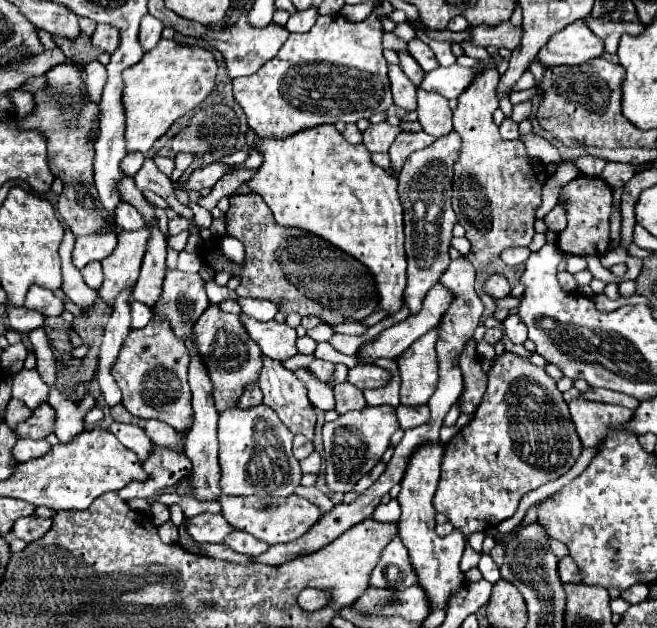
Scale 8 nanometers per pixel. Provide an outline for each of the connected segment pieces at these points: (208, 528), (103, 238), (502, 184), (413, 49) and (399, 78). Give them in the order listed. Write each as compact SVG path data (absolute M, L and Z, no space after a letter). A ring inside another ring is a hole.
M198 514L188 520L188 532L196 542L224 542L232 526L220 514Z
M116 230L80 236L80 238L76 238L76 246L72 250L72 262L76 268L82 268L88 262L104 260L114 252L116 244L118 244L118 232Z
M478 62L474 68L484 68L484 76L476 76L472 80L472 88L468 92L462 92L458 96L458 108L454 110L454 130L462 138L462 152L454 166L454 212L458 222L466 228L466 238L472 244L472 254L478 262L488 264L500 258L502 250L512 246L528 246L534 236L534 220L536 210L540 206L540 190L546 182L546 164L538 158L530 158L524 144L520 140L502 140L498 134L498 126L492 120L492 112L498 108L496 100L496 84L500 80L500 74L496 66Z
M414 38L408 42L408 52L416 58L416 62L422 66L424 72L430 72L438 66L436 58L434 58L434 52L428 44L424 44L420 38Z
M388 64L388 78L390 78L394 104L408 112L416 110L416 86L412 84L412 80L408 80L408 76L404 76L398 64Z

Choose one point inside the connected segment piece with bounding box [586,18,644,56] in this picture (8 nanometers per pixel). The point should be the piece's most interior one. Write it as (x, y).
(609, 32)

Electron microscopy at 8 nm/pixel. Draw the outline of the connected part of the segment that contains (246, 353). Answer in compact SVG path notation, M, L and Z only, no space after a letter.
M210 304L204 310L204 316L194 326L194 336L198 344L198 352L202 354L208 374L214 384L214 400L218 410L226 410L240 398L242 390L250 382L258 382L258 372L262 366L262 352L260 348L248 338L242 322L238 316L224 312L218 304Z

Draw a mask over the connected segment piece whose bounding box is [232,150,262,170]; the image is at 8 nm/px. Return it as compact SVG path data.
M251 150L247 160L240 165L233 165L233 169L257 169L262 164L262 155L256 150Z

